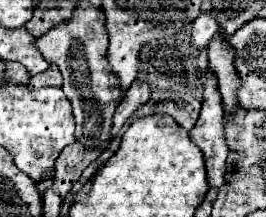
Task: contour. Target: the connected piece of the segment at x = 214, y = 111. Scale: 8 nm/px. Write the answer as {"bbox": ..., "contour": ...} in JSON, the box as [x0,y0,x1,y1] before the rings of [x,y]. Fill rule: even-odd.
{"bbox":[190,71,228,189],"contour":[[[212,71],[202,73],[204,83],[204,103],[198,123],[190,131],[190,139],[204,153],[208,185],[218,189],[224,181],[224,163],[228,157],[228,147],[224,145],[224,107],[218,91],[218,81]]]}

